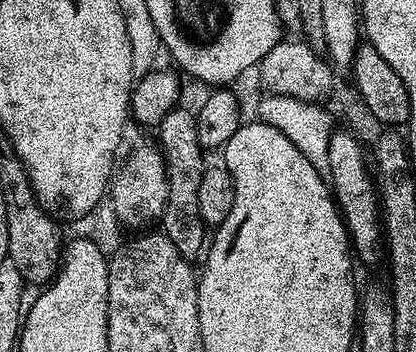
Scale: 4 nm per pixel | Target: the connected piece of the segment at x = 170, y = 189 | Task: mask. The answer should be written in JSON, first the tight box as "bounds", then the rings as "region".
{"bounds":[156,108,208,260],"region":[[[175,108],[165,114],[156,127],[156,133],[157,145],[166,163],[167,178],[167,204],[160,219],[160,230],[168,240],[172,240],[172,244],[176,244],[176,252],[180,252],[182,258],[194,260],[198,253],[198,257],[203,253],[208,242],[208,228],[200,216],[200,202],[196,200],[204,169],[204,149],[197,139],[197,120],[191,111],[189,114],[182,108]]]}

